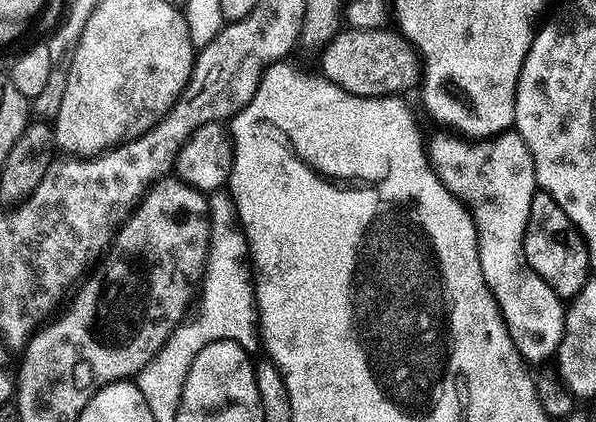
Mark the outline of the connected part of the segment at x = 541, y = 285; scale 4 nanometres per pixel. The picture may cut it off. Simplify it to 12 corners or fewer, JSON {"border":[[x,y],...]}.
{"border":[[515,129],[436,138],[472,213],[482,276],[525,363],[555,355],[565,303],[524,251],[538,193]]}

